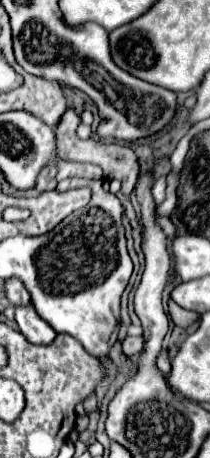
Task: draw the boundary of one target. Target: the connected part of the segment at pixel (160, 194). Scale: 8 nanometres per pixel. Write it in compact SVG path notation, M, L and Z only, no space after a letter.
M164 176L154 182L154 186L152 186L152 198L154 198L156 204L164 202L164 198L166 198L166 178Z

